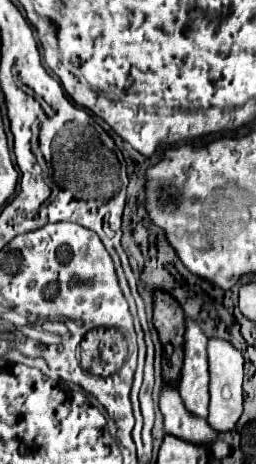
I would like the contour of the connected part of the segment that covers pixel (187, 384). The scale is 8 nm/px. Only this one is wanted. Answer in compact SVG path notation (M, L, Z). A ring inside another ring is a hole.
M187 320L185 362L181 370L179 394L185 408L199 418L207 418L207 406L209 406L207 384L209 384L207 336L193 320Z

